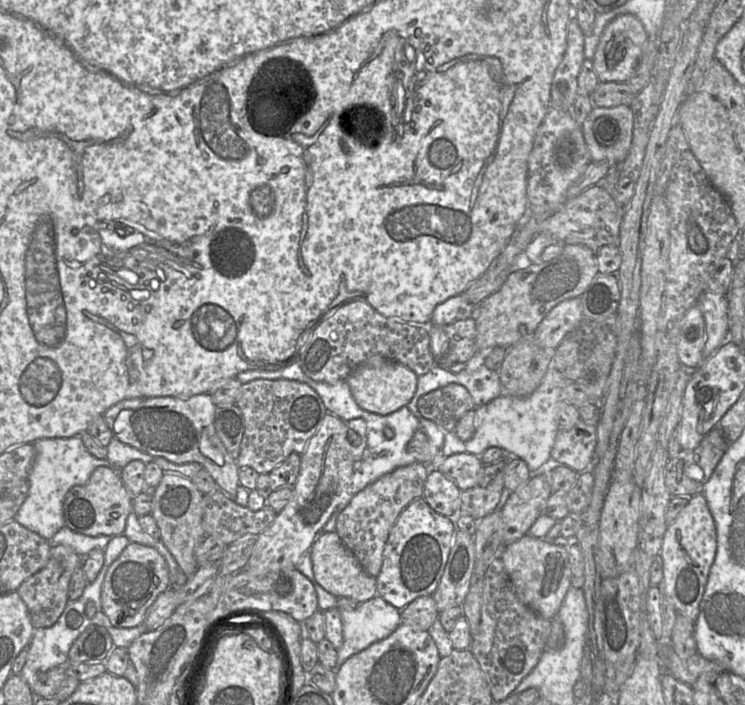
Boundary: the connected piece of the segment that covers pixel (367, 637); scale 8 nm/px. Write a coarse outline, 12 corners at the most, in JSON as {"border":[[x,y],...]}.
{"border":[[379,595],[339,609],[337,667],[390,636],[401,611]]}

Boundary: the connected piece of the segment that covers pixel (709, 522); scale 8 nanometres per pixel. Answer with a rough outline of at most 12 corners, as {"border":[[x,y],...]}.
{"border":[[702,493],[664,533],[662,594],[696,621],[716,556]]}

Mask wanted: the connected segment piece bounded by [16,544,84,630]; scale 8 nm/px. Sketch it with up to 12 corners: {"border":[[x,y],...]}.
{"border":[[52,545],[46,565],[16,590],[35,630],[51,627],[84,557]]}

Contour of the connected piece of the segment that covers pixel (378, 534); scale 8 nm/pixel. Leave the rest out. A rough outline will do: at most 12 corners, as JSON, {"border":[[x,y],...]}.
{"border":[[429,466],[399,467],[355,494],[335,532],[377,578],[398,516]]}

